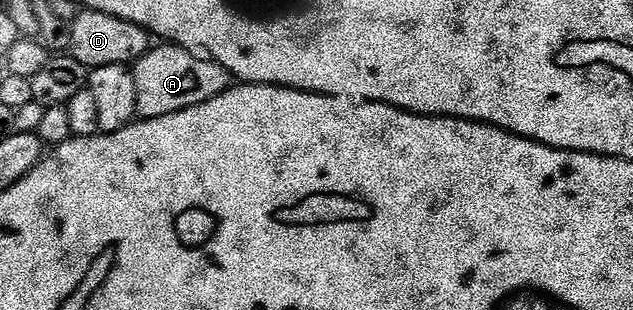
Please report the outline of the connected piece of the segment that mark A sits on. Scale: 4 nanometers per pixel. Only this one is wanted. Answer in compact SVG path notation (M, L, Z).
M159 43L148 49L146 55L135 62L133 72L137 83L137 114L143 119L173 115L185 107L205 103L228 92L233 85L233 78L225 71L225 67L170 43Z

